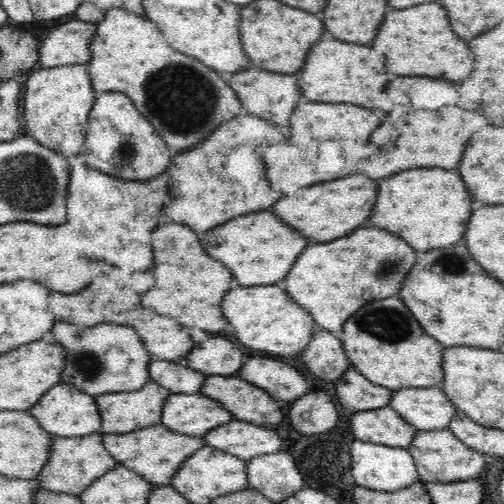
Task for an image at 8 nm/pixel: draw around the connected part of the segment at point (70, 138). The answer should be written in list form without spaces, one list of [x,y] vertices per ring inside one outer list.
[[[67,64],[56,68],[37,67],[29,72],[24,91],[24,120],[29,137],[42,146],[72,160],[83,152],[89,112],[96,91],[85,64]]]

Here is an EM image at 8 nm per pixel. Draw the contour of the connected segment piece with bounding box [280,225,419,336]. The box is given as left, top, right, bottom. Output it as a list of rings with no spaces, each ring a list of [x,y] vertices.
[[[360,226],[346,236],[325,243],[312,242],[306,250],[296,258],[292,268],[286,273],[280,284],[287,295],[304,310],[307,310],[313,318],[316,326],[330,332],[341,334],[343,324],[365,304],[380,300],[389,296],[396,296],[403,278],[409,274],[412,264],[416,262],[419,254],[416,254],[404,240],[382,232],[372,226]]]

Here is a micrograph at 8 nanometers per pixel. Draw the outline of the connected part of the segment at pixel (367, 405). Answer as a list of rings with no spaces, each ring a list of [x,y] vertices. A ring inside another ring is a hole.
[[[354,368],[346,369],[334,382],[338,402],[353,411],[369,411],[389,404],[394,390],[372,384]]]

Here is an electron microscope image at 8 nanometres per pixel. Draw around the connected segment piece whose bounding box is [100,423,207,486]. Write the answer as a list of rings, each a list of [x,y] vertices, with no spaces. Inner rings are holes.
[[[158,423],[146,428],[137,428],[126,434],[101,433],[103,446],[117,462],[143,477],[150,484],[170,485],[171,476],[181,467],[182,461],[207,445],[202,436],[186,436],[172,432]]]

